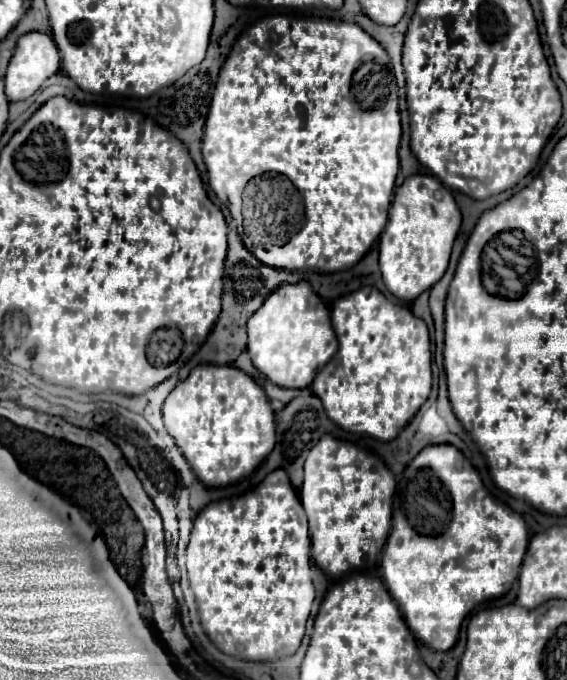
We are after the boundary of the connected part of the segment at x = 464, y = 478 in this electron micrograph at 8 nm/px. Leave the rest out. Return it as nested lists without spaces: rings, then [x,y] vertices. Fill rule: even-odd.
[[[427,446],[405,468],[403,484],[395,492],[393,530],[381,558],[383,580],[415,638],[423,640],[433,650],[451,650],[459,638],[461,622],[471,608],[509,592],[519,576],[519,566],[527,544],[529,536],[525,520],[507,504],[501,504],[489,496],[477,470],[455,446]]]

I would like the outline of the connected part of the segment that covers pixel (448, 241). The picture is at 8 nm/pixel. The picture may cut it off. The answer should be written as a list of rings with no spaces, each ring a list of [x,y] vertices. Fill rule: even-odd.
[[[415,174],[395,192],[389,222],[379,238],[379,266],[389,292],[405,302],[429,290],[447,270],[453,240],[461,226],[461,212],[449,190],[431,174]]]

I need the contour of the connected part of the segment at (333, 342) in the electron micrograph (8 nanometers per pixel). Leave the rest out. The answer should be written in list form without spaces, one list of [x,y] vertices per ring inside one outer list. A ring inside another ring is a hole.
[[[307,282],[281,284],[275,292],[271,292],[271,296],[263,302],[263,308],[259,308],[259,312],[255,312],[255,316],[248,320],[247,335],[247,352],[253,360],[253,366],[281,388],[307,388],[319,368],[337,352],[337,338],[331,328],[329,310]]]

